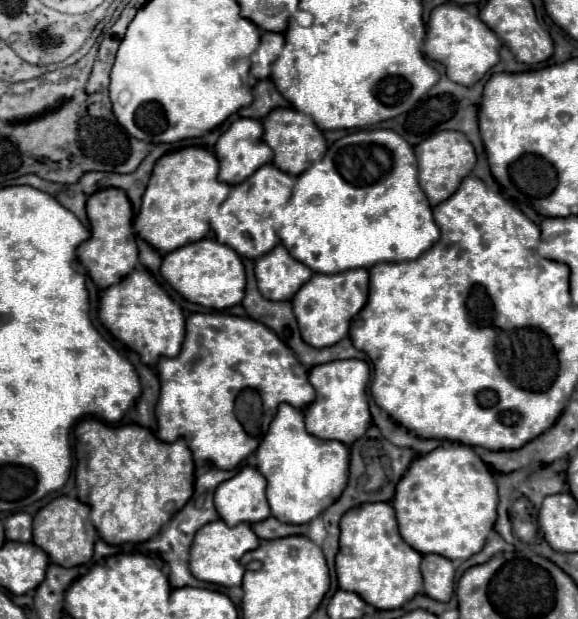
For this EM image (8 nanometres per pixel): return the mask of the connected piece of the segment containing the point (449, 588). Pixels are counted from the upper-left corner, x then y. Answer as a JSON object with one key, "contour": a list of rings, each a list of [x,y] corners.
{"contour":[[[440,554],[422,556],[422,576],[426,596],[448,602],[454,594],[454,564]]]}

